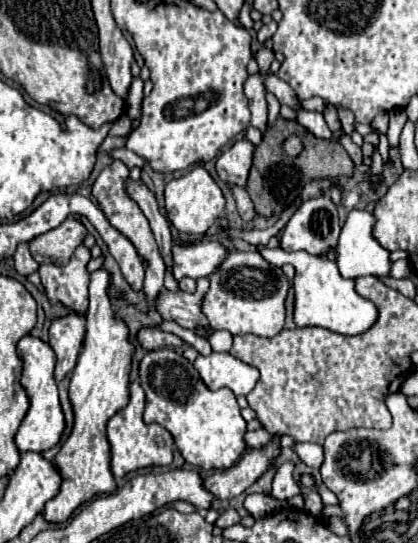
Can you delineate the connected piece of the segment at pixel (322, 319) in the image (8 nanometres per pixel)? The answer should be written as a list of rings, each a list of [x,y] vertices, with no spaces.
[[[267,246],[257,247],[261,255],[273,266],[285,264],[295,266],[293,290],[295,290],[295,324],[297,326],[321,326],[343,336],[359,336],[367,332],[377,320],[377,308],[371,300],[355,292],[355,280],[341,278],[337,264],[333,260],[305,254],[305,252],[285,252],[280,247],[270,249]]]

